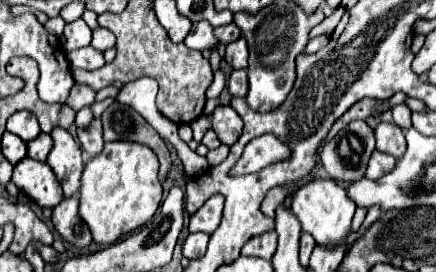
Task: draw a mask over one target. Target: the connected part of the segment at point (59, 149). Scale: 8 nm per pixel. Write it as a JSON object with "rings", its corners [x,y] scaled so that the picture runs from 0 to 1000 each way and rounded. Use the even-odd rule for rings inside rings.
{"rings":[[[122,471],[117,515],[122,515],[122,544],[108,574],[108,603],[122,618],[144,691],[144,721],[158,728],[172,706],[181,706],[181,654],[190,632],[186,544],[149,471]]]}

